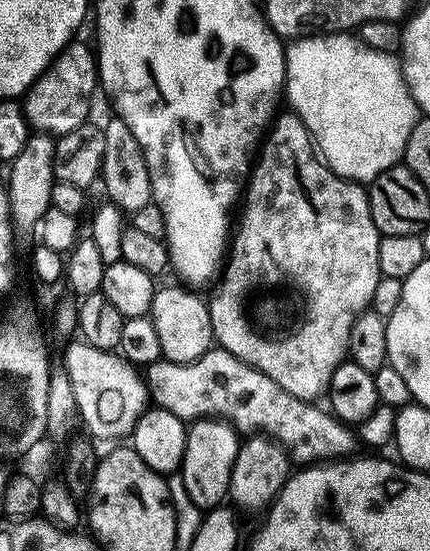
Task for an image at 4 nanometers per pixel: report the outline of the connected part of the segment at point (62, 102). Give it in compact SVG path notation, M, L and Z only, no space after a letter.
M79 42L67 44L23 97L24 117L35 131L47 132L59 138L89 123L88 111L92 108L92 95L95 92L98 92L97 53Z

